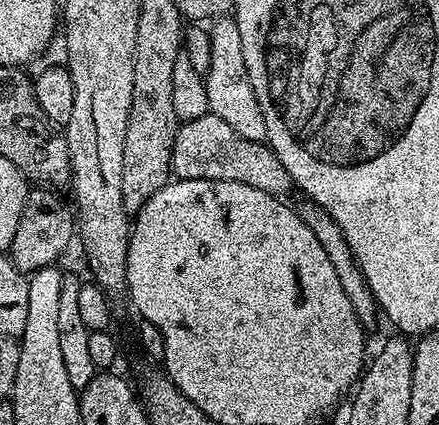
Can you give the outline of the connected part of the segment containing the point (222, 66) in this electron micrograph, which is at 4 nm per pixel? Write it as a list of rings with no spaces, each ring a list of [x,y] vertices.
[[[222,16],[209,27],[212,40],[212,64],[204,76],[209,113],[220,116],[240,136],[247,140],[266,142],[264,112],[260,112],[260,100],[252,92],[252,80],[248,80],[248,68],[244,64],[244,44],[240,41],[240,28],[233,17]]]

